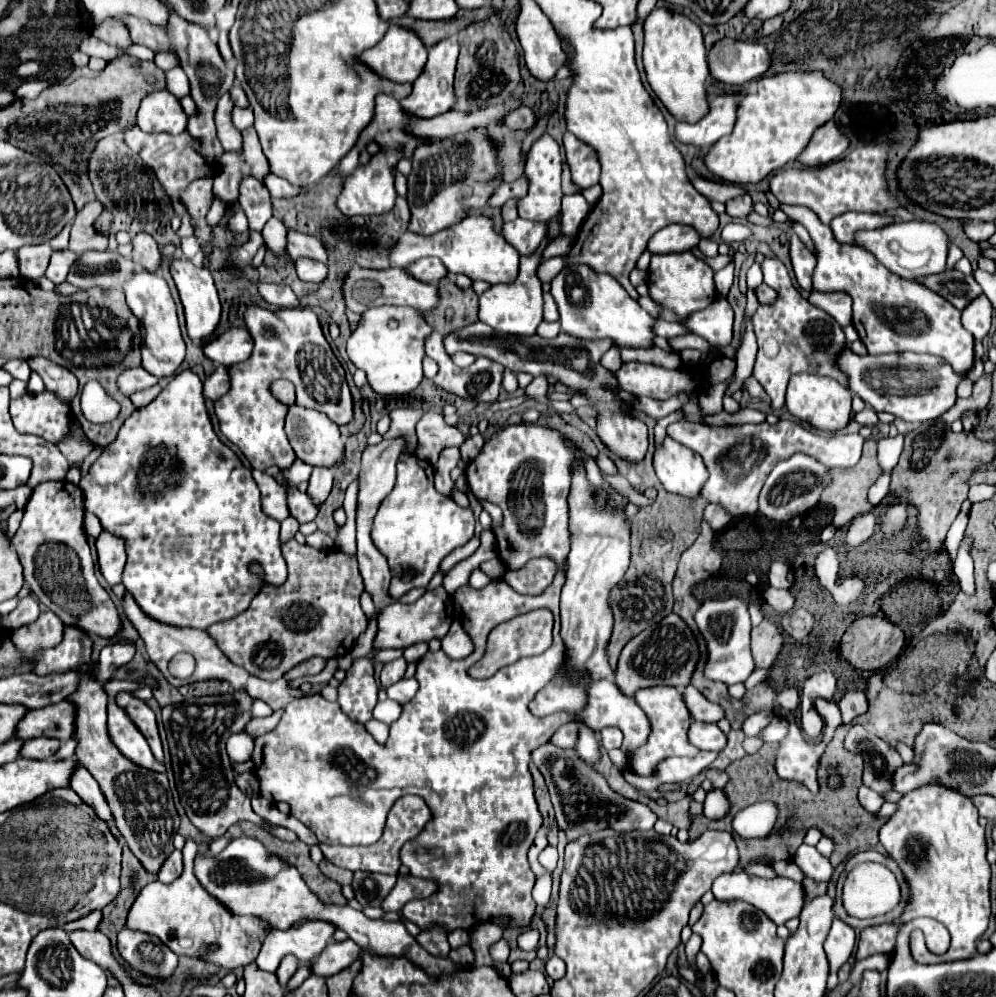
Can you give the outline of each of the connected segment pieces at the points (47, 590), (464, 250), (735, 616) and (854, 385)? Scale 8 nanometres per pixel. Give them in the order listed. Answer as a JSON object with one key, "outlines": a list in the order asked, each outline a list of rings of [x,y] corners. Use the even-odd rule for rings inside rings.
{"outlines":[[[[45,482],[33,490],[19,530],[13,534],[11,544],[23,564],[23,578],[37,600],[53,610],[63,624],[73,624],[89,634],[111,638],[119,630],[119,614],[95,578],[95,568],[83,528],[83,496],[75,486],[71,492],[67,482]]],[[[465,216],[461,222],[457,222],[457,226],[447,226],[445,230],[439,230],[439,234],[431,234],[429,238],[421,234],[405,232],[399,238],[397,246],[389,252],[393,266],[399,268],[405,268],[407,264],[423,256],[441,258],[449,274],[465,274],[471,280],[485,280],[489,284],[511,282],[517,278],[519,272],[519,252],[499,232],[495,232],[493,218],[489,216]]],[[[741,598],[703,602],[701,608],[695,612],[695,624],[707,644],[707,662],[703,668],[703,676],[725,684],[745,682],[753,672],[753,658],[749,650],[751,622],[749,622],[747,604]]],[[[847,348],[839,356],[839,366],[851,378],[849,380],[851,392],[855,392],[863,402],[867,402],[877,412],[889,412],[907,422],[935,420],[943,412],[953,408],[955,400],[957,400],[955,386],[963,380],[961,376],[953,374],[951,366],[947,362],[943,362],[943,358],[937,358],[931,354],[915,354],[915,352],[883,354],[883,356],[869,356],[869,354],[857,356]],[[931,370],[935,370],[937,378],[931,376]],[[907,382],[935,382],[935,384],[921,388],[917,394],[907,394]]]]}

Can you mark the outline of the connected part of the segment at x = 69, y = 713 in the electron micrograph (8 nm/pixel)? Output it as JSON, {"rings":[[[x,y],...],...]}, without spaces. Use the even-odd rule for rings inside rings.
{"rings":[[[59,702],[39,710],[29,710],[29,714],[17,722],[17,734],[13,738],[31,740],[39,736],[69,740],[73,736],[73,704]]]}

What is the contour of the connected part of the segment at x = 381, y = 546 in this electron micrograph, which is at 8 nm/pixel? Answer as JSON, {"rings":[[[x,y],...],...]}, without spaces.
{"rings":[[[401,454],[397,462],[397,477],[391,494],[381,502],[381,508],[377,510],[377,518],[373,518],[373,544],[381,554],[387,558],[391,568],[391,586],[389,594],[391,598],[401,598],[405,592],[409,592],[415,586],[427,586],[429,580],[437,574],[439,562],[455,548],[467,544],[473,538],[475,518],[471,508],[461,508],[451,498],[443,496],[433,486],[433,466],[425,460],[419,460],[413,454]]]}

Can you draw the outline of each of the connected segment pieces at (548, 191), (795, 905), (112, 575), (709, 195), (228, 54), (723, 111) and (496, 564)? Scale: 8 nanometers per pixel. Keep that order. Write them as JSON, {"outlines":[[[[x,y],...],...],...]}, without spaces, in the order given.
{"outlines":[[[[543,134],[539,136],[527,156],[527,168],[525,168],[525,176],[529,178],[529,192],[525,198],[519,200],[519,216],[533,220],[533,222],[549,222],[549,236],[557,236],[559,234],[559,222],[555,220],[555,216],[561,212],[561,148],[559,144],[549,136]]],[[[735,872],[735,874],[721,874],[715,882],[711,892],[715,894],[715,900],[719,902],[749,902],[751,906],[755,906],[757,910],[761,910],[771,922],[785,924],[789,918],[799,916],[801,908],[803,908],[803,886],[787,880],[787,878],[777,878],[777,880],[767,880],[767,878],[755,878],[755,876],[747,876],[745,872]]],[[[103,530],[95,540],[95,546],[97,546],[101,574],[111,586],[117,584],[121,580],[121,572],[125,566],[125,540]]],[[[687,168],[689,178],[693,182],[693,186],[697,188],[697,192],[701,192],[707,200],[713,202],[726,203],[728,200],[747,193],[747,191],[735,184],[727,184],[720,182],[711,182],[711,180],[703,180],[699,174],[695,174],[691,168]]],[[[222,29],[219,30],[219,40],[217,45],[224,60],[231,60],[234,58],[227,31]]],[[[733,96],[709,98],[709,112],[699,122],[675,124],[675,140],[681,144],[691,144],[707,150],[719,138],[731,134],[735,126],[735,110],[737,102]]],[[[493,558],[493,560],[487,560],[479,566],[481,572],[485,572],[489,578],[501,578],[501,574],[505,572],[505,566],[501,566],[501,560],[499,558]]]]}

